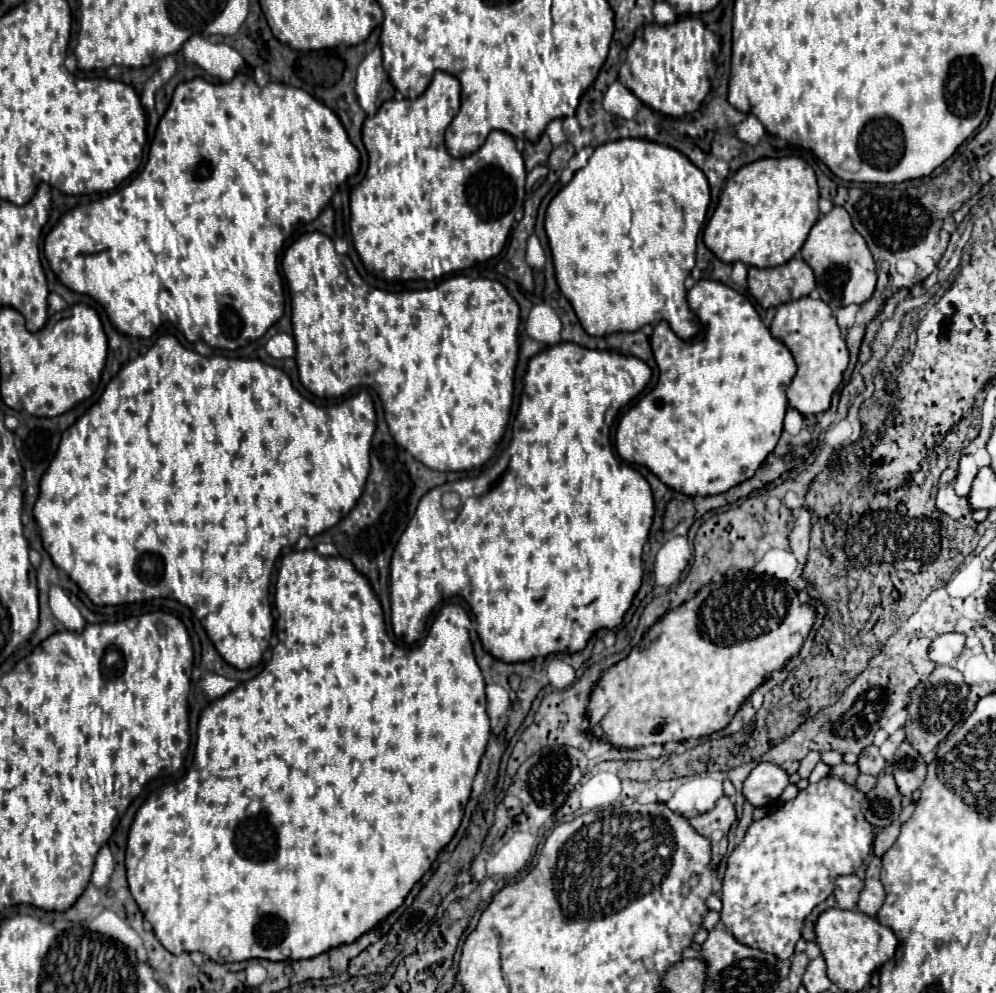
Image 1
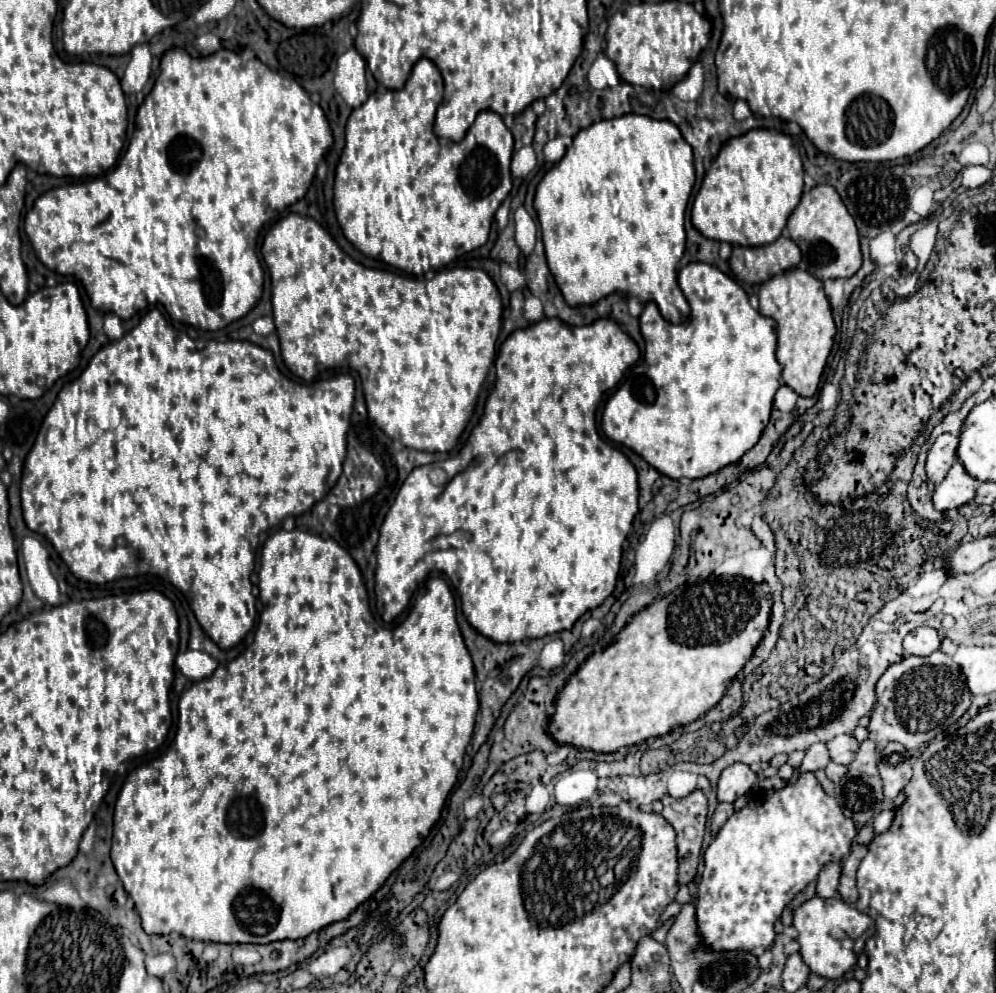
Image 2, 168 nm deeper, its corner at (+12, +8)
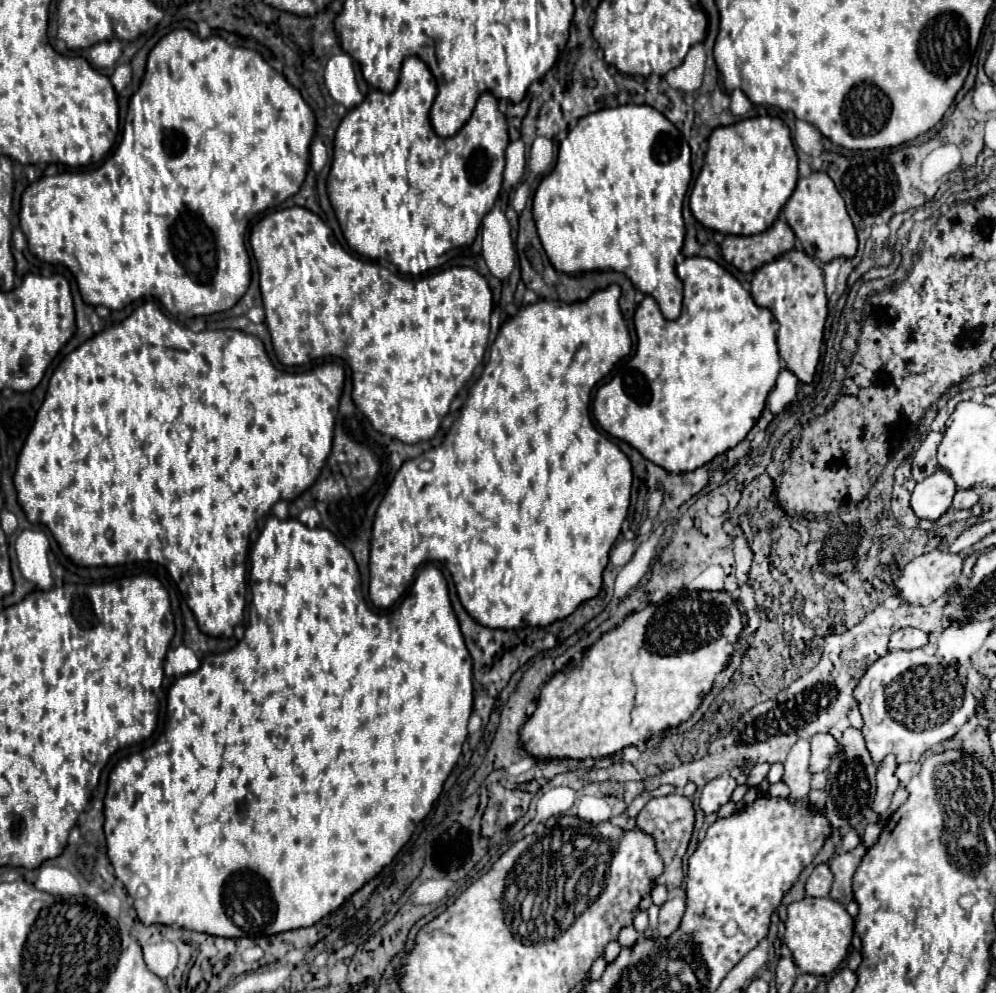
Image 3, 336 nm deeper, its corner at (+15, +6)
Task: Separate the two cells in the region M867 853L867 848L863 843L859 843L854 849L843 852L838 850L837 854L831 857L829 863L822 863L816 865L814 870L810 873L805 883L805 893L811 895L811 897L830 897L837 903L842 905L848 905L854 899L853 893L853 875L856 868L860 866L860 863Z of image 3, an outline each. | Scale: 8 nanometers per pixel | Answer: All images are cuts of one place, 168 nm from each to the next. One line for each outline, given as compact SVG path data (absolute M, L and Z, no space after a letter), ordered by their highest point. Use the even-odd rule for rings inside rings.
M861 842L854 849L848 852L838 850L837 854L831 857L828 863L833 874L829 894L831 899L845 906L854 899L853 875L866 853L867 848Z
M828 863L816 865L805 883L805 893L811 897L828 897L833 882L833 874Z

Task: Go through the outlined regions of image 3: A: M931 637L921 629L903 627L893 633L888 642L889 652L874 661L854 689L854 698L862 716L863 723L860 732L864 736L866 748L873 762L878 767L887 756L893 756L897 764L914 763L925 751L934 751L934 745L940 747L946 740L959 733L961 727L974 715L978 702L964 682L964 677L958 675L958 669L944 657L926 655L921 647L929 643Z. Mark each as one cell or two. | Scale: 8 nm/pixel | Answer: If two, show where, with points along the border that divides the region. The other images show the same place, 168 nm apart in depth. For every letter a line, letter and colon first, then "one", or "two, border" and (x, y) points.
A: two, border (918, 648), (903, 649), (889, 651)

